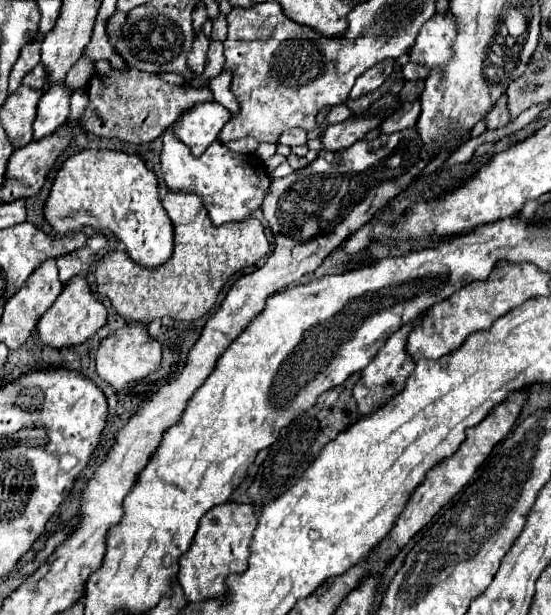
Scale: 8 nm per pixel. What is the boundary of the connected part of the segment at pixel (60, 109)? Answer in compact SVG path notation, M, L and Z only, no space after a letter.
M57 85L43 93L37 105L37 119L33 123L33 141L55 133L69 117L69 97L71 91L65 85Z

